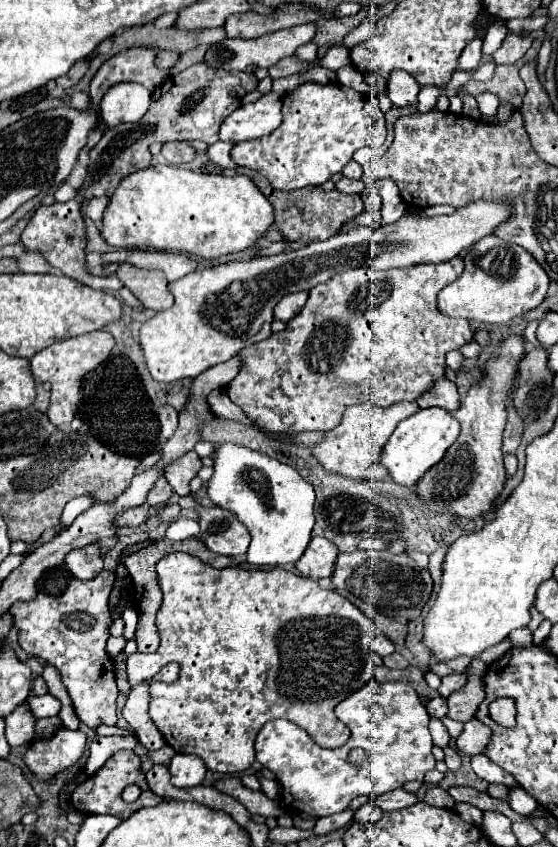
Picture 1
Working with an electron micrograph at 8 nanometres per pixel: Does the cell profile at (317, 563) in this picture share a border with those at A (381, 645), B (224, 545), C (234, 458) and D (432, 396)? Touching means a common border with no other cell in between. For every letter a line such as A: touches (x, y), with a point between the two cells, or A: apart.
A: apart
B: apart
C: touches (305, 550)
D: apart

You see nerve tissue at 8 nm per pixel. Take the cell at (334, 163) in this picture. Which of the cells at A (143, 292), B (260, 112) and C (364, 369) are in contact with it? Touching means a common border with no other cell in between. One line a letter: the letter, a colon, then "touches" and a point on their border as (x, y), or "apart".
A: apart
B: touches (270, 132)
C: apart

